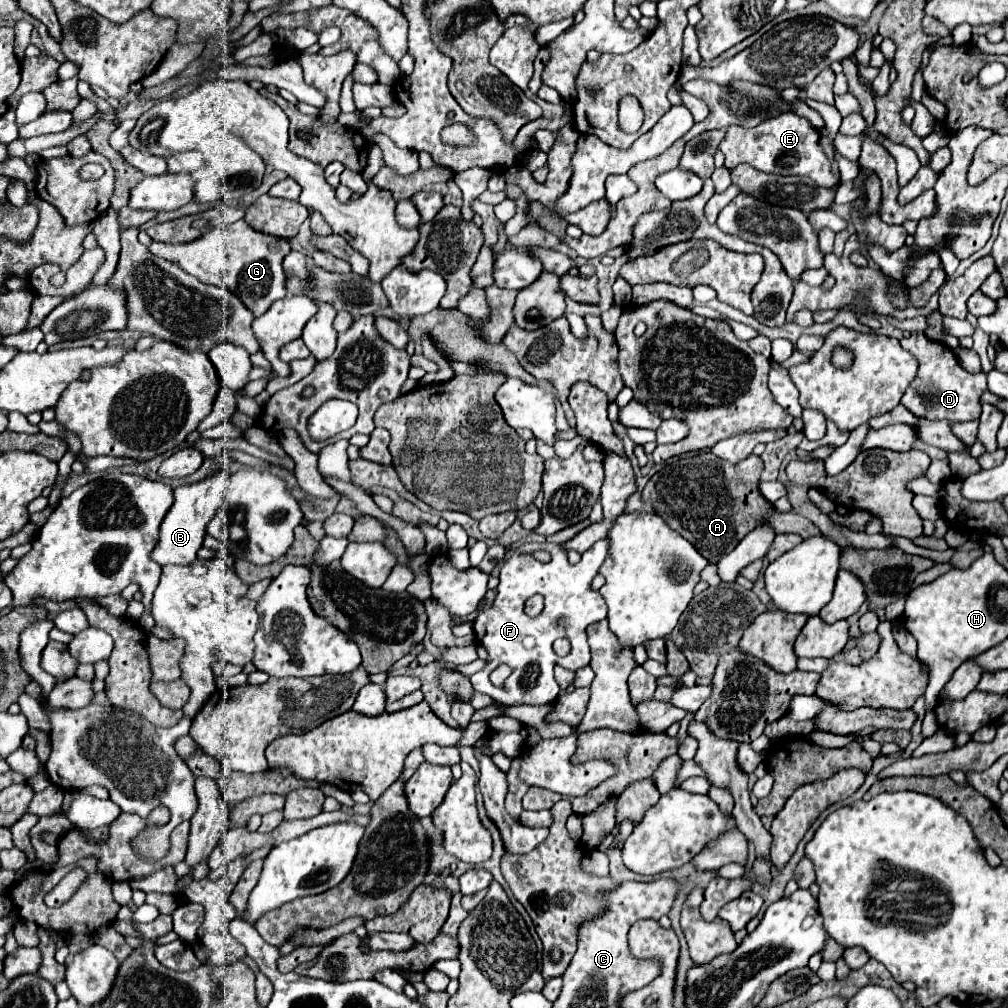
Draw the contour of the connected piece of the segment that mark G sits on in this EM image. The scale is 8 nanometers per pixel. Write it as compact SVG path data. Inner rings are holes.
M244 220L212 228L190 244L174 246L174 244L152 242L148 250L158 258L180 264L184 272L196 276L206 284L228 288L246 304L246 308L254 312L254 316L262 316L272 302L286 296L286 286L284 286L286 274L282 268L282 260L290 252L290 242L270 234L256 232Z

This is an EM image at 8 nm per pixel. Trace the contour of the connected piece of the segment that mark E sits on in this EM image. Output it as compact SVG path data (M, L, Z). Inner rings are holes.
M784 112L776 118L770 118L756 128L744 130L740 126L730 126L726 138L720 144L720 150L726 158L726 168L732 170L738 164L750 164L762 172L782 174L782 176L808 176L818 186L832 188L838 178L832 174L830 160L820 146L820 132L810 126L810 122L794 112Z

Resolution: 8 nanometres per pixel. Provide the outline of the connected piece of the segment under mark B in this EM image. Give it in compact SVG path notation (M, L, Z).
M222 468L200 482L174 488L174 504L160 526L160 542L152 552L154 562L166 566L166 564L190 564L196 560L196 552L202 548L202 540L206 534L206 524L218 512L218 506L222 506L224 492L228 488L228 478L230 472Z

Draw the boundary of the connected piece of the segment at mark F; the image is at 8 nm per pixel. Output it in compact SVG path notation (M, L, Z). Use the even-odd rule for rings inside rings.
M606 538L596 542L588 552L582 554L578 564L570 564L566 552L560 544L522 544L516 548L500 568L500 584L498 594L490 608L480 612L474 620L474 634L476 642L486 648L486 666L470 676L474 690L488 694L492 700L500 704L548 704L554 702L560 690L552 690L552 672L554 666L564 666L570 670L580 670L590 662L590 648L586 644L586 628L592 622L604 620L608 614L604 598L590 588L592 578L598 574L602 560L606 558L608 542ZM536 550L546 550L552 554L548 564L538 562L532 554ZM534 596L544 596L544 610L540 616L530 618L524 612L524 602ZM556 638L568 638L572 650L568 656L560 658L552 650ZM508 664L512 674L506 678L504 688L490 684L490 672L500 666Z

